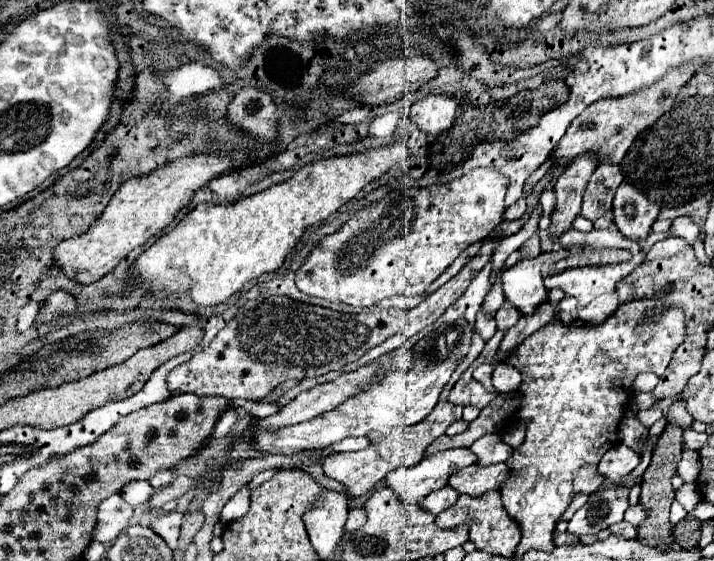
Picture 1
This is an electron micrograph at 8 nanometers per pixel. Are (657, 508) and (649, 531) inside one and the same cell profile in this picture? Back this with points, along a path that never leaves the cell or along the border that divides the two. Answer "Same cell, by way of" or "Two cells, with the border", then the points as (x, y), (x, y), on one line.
Same cell, by way of (659, 522)

